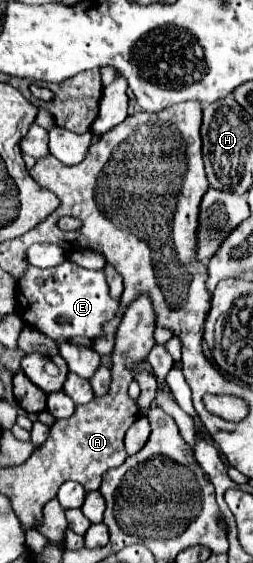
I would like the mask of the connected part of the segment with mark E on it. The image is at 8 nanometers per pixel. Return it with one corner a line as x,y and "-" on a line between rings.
72,261
52,269
28,267
16,287
16,301
24,323
36,325
36,329
52,339
98,339
104,335
104,323
114,319
120,307
120,299
110,295
104,271
90,271

